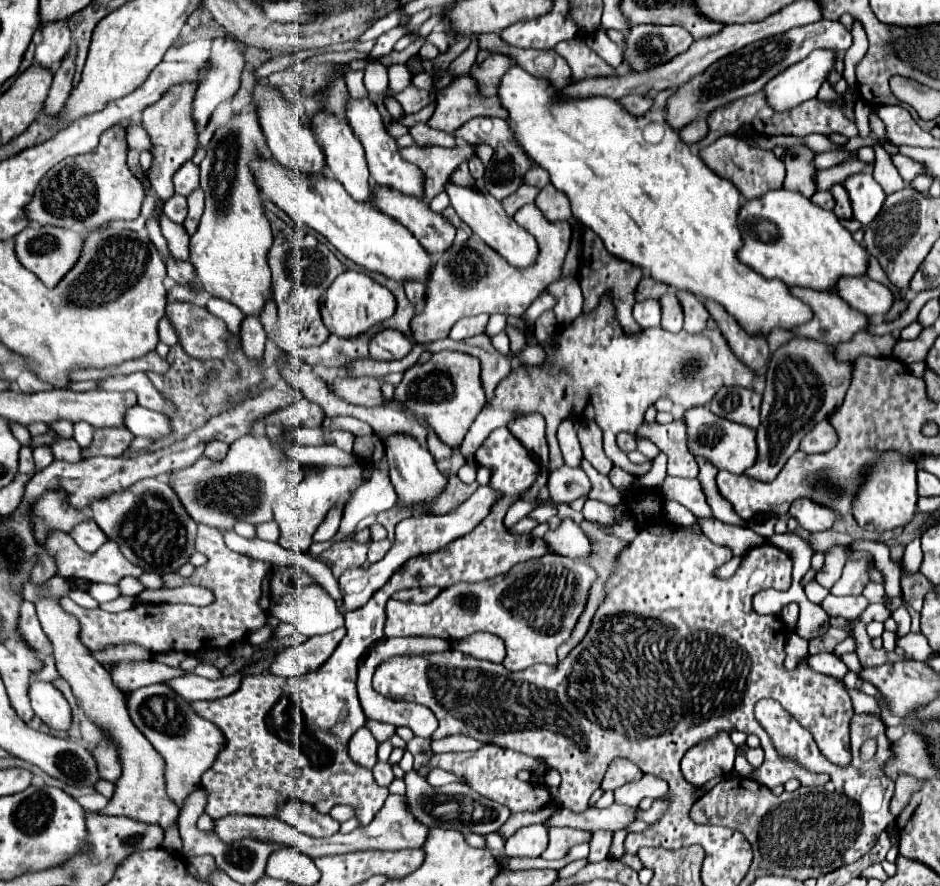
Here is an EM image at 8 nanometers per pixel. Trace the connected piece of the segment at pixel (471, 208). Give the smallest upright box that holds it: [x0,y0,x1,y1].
[446,182,538,268]

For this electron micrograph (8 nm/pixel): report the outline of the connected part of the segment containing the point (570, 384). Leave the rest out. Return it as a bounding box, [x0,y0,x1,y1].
[460,294,756,476]

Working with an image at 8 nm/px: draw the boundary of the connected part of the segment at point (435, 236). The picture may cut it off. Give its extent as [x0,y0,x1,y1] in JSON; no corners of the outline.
[374,186,456,254]

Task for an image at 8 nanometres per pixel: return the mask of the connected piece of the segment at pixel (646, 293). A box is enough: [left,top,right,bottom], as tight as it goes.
[636,276,668,300]

